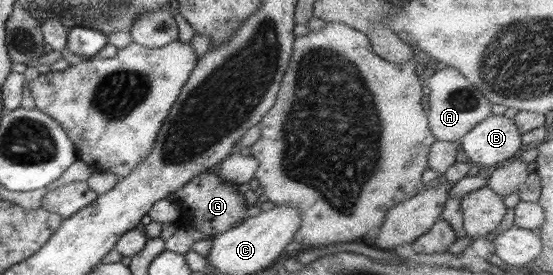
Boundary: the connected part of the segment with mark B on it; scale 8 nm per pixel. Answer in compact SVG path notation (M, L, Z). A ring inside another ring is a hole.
M490 115L482 122L473 126L459 140L459 144L462 148L462 152L468 157L468 163L472 166L484 165L492 166L498 165L502 160L506 162L512 160L518 153L520 148L521 134L516 128L516 125L512 122L512 119L504 117L504 115Z

